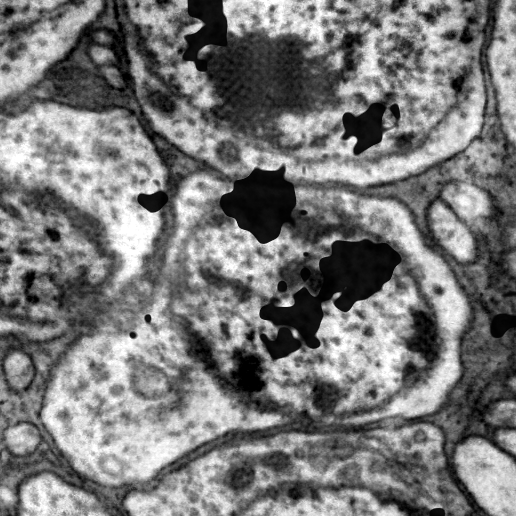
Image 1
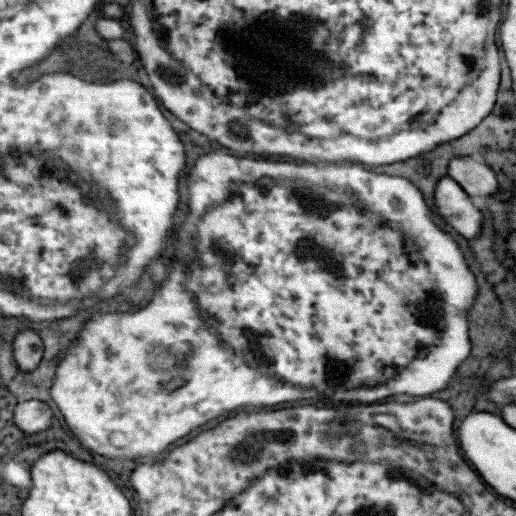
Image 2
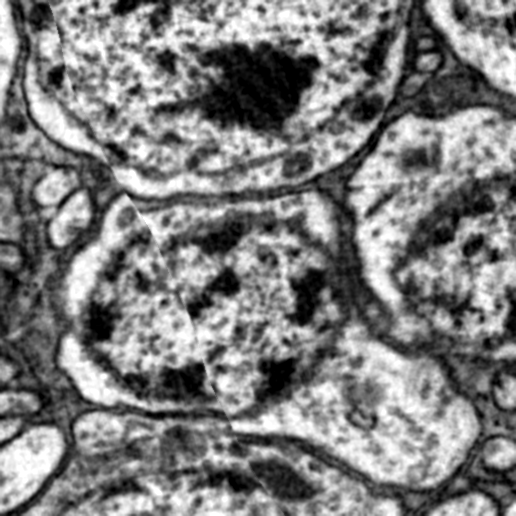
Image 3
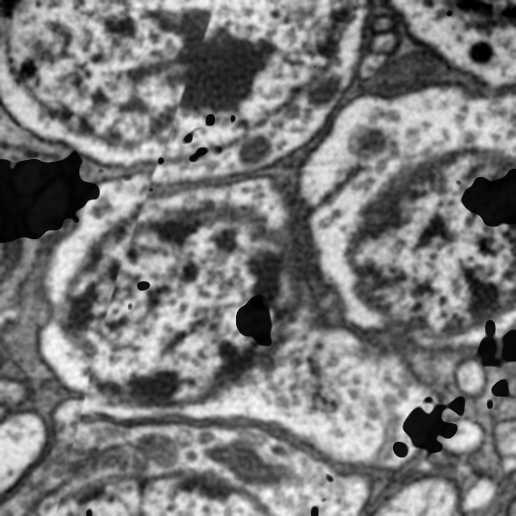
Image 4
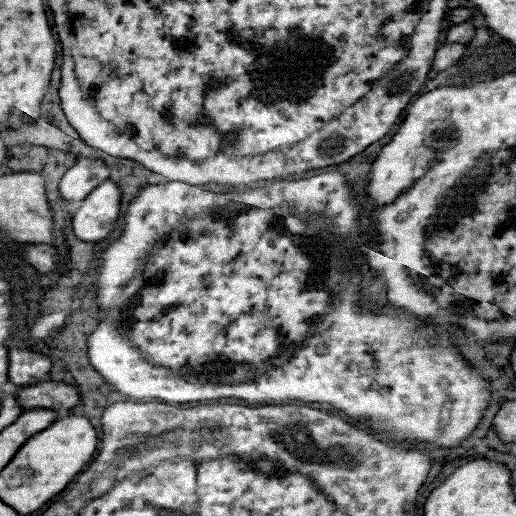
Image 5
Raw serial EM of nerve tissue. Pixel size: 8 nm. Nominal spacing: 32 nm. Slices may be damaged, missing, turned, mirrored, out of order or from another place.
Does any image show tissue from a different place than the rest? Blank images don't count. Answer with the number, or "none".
none

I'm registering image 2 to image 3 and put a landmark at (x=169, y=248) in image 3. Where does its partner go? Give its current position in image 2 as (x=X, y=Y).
(x=363, y=214)

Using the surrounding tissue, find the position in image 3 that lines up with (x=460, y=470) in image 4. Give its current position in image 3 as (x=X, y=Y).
(x=499, y=489)

